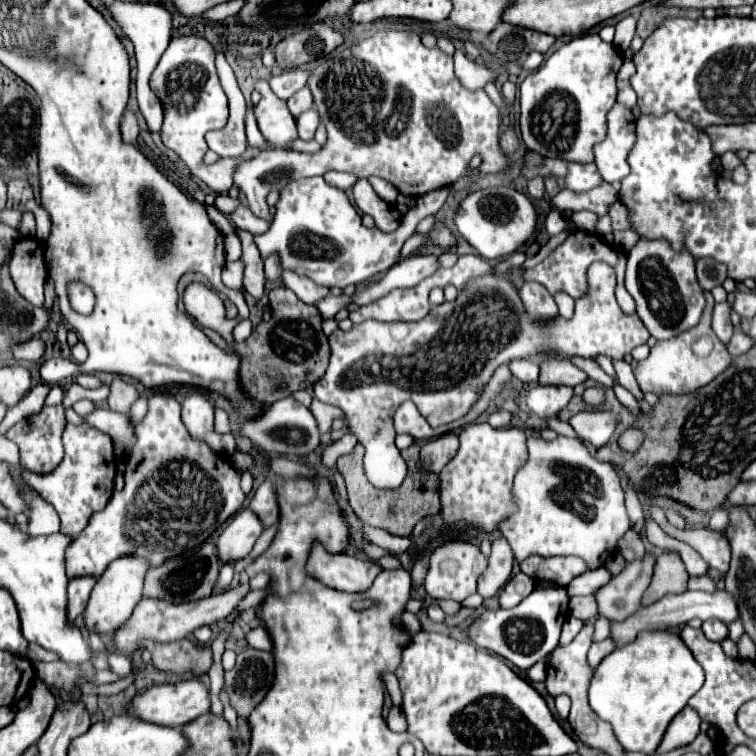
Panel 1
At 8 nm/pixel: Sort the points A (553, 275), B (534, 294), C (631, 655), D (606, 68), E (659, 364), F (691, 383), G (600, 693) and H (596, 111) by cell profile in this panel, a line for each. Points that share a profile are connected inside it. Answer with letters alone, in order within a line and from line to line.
A
B
C G
D H
E F

